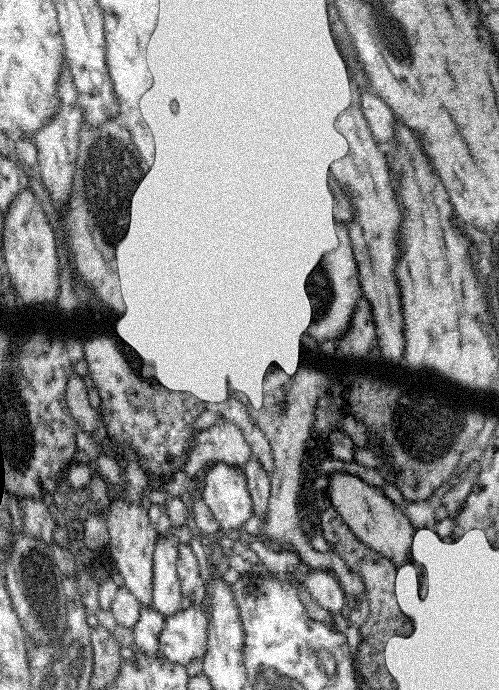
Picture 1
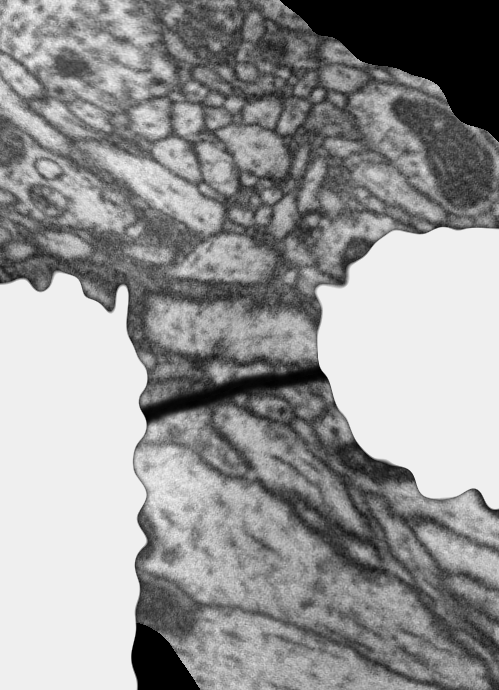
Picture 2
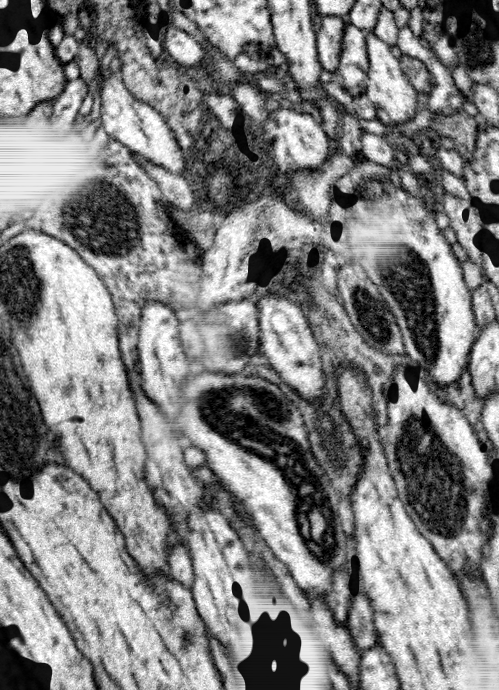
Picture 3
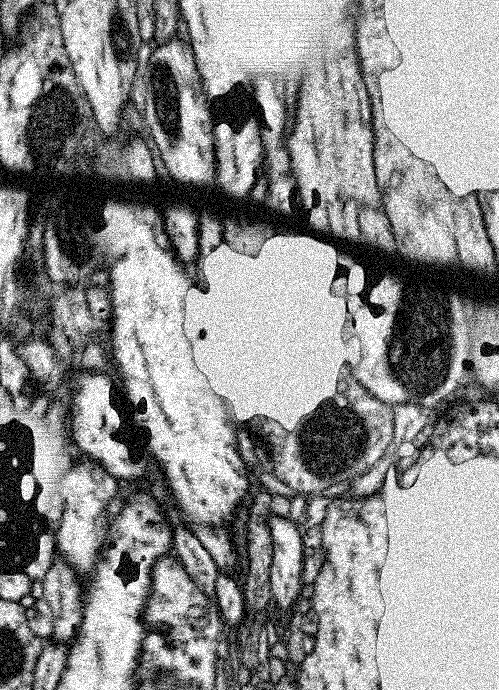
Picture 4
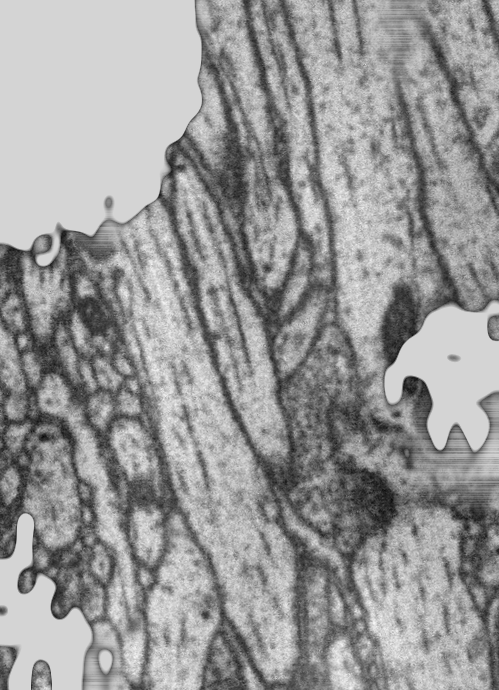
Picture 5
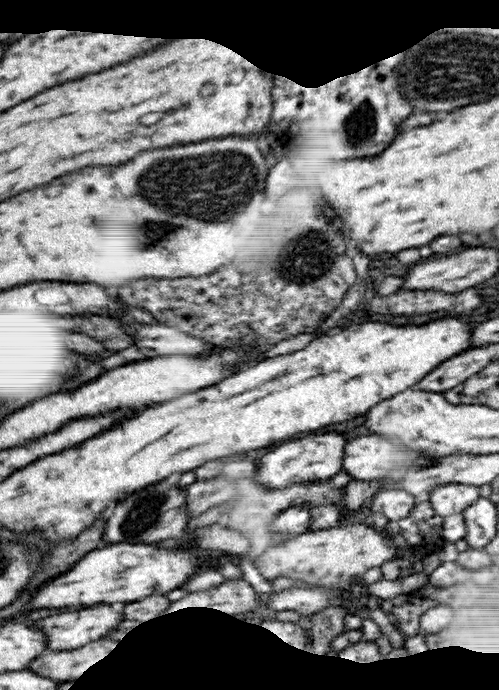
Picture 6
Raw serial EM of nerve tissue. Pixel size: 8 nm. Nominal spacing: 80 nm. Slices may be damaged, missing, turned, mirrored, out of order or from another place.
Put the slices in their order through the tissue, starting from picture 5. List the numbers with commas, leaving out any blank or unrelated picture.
5, 6, 4, 2, 3, 1

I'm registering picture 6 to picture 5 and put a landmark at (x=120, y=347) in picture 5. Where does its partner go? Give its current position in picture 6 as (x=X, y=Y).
(x=161, y=494)

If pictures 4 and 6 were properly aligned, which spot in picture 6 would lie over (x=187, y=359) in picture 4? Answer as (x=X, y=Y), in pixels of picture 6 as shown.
(x=257, y=387)

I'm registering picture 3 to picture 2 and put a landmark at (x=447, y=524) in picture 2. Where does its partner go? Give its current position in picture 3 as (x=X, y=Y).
(x=257, y=499)

